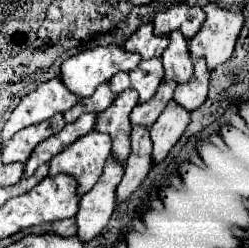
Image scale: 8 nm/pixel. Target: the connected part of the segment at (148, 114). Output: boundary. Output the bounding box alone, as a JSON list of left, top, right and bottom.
[129,81,177,127]

